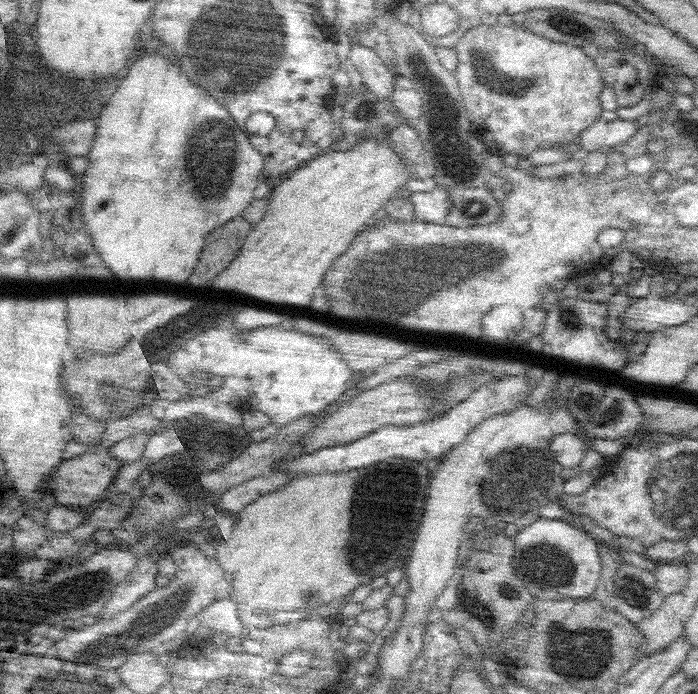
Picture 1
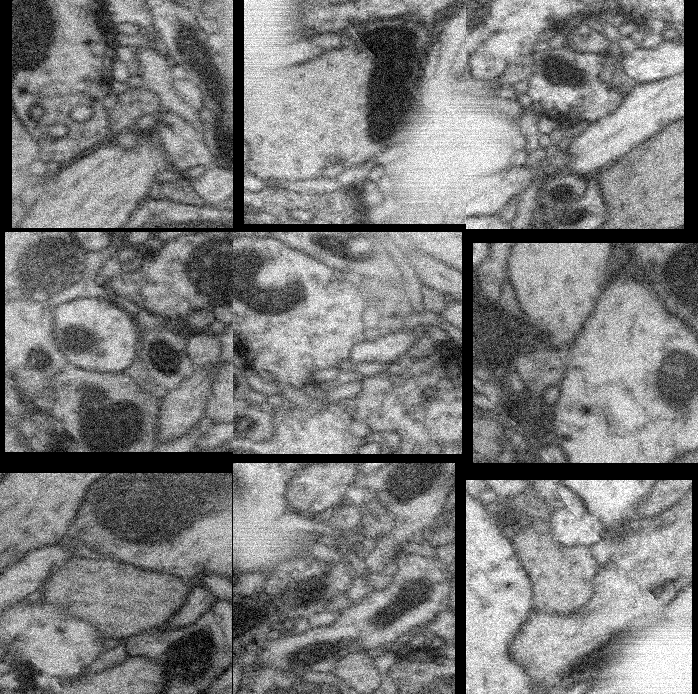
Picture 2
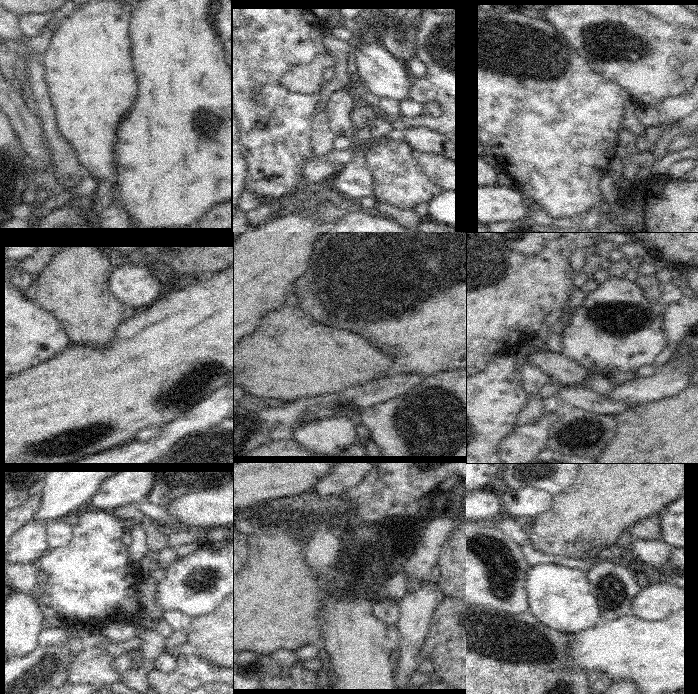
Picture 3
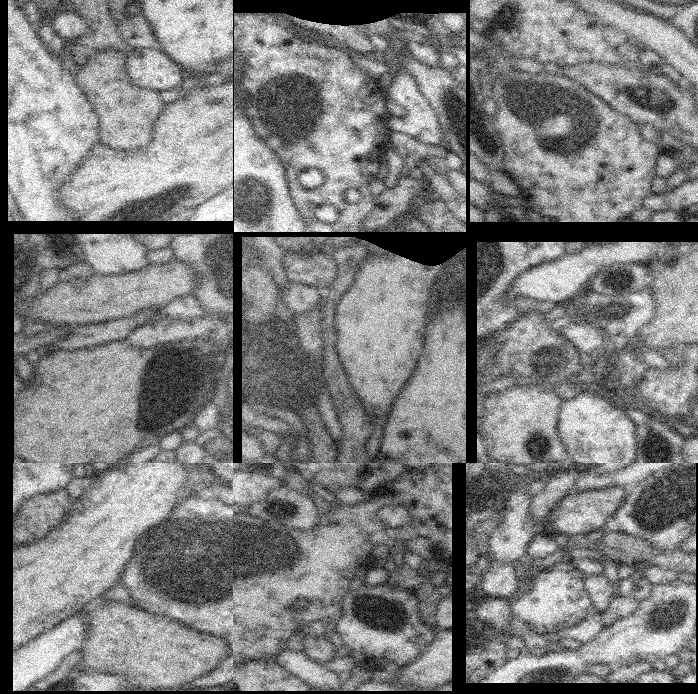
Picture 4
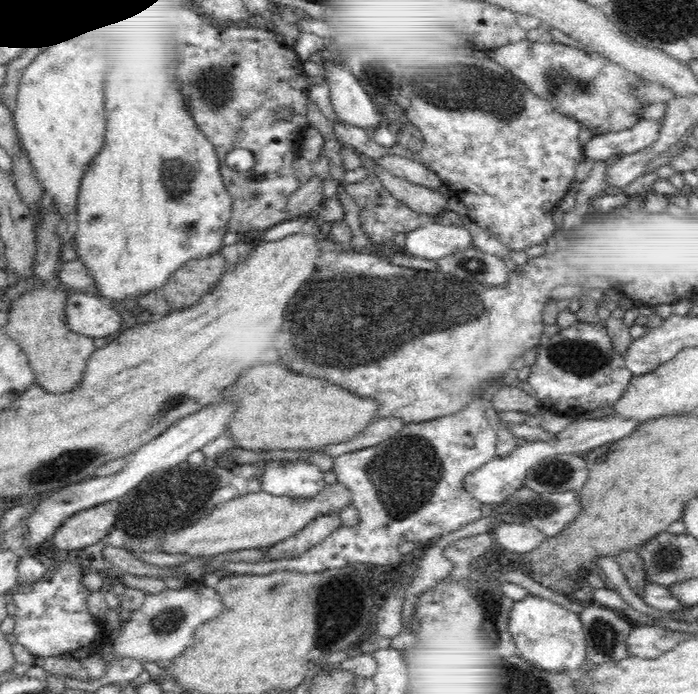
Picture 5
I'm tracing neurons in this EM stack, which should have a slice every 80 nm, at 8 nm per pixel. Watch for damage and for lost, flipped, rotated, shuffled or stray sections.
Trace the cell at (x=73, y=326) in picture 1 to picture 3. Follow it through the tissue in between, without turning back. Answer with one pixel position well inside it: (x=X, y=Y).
(x=72, y=287)

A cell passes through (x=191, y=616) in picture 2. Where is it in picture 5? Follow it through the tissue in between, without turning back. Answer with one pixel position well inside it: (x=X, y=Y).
(x=387, y=428)

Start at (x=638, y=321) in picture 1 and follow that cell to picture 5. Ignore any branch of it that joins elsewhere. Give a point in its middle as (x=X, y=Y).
(x=658, y=346)

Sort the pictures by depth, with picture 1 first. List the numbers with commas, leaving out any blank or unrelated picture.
1, 2, 4, 5, 3

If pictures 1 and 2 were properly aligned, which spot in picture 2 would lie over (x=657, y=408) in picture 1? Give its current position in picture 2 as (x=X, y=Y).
(x=635, y=202)

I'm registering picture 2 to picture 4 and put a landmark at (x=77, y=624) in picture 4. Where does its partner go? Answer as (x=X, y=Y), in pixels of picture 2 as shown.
(x=24, y=575)

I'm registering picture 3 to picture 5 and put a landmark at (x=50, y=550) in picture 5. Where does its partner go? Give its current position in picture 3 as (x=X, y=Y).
(x=81, y=510)

